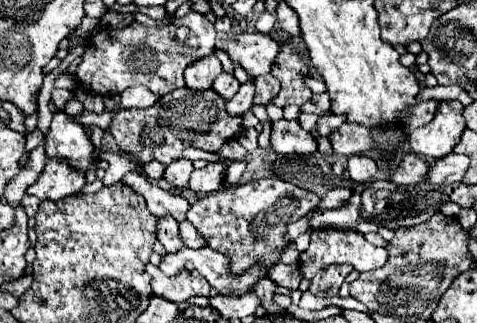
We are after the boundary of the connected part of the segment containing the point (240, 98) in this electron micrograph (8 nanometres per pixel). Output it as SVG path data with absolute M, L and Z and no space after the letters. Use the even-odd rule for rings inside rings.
M248 79L248 83L244 83L240 91L226 103L226 111L234 117L242 117L246 111L252 109L252 95L252 79Z

